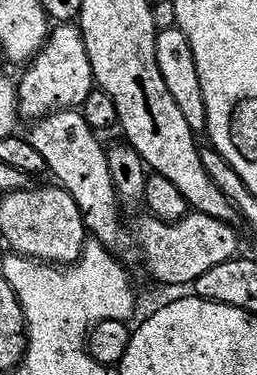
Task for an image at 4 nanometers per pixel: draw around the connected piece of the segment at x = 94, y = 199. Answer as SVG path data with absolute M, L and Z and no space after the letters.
M57 110L43 119L37 119L31 126L32 133L26 140L27 147L33 152L42 154L47 164L47 171L56 175L64 191L69 192L74 198L74 202L80 208L80 213L84 216L85 229L97 240L102 242L104 247L113 256L121 261L129 262L133 260L136 264L144 264L144 268L160 284L188 284L195 285L206 270L214 270L227 260L237 259L240 248L240 240L232 236L232 232L223 220L215 220L212 216L203 214L189 214L182 220L165 222L155 218L148 220L128 220L124 221L120 217L120 204L116 184L112 181L110 174L110 162L105 145L100 145L96 141L97 133L88 125L83 115L76 110Z

